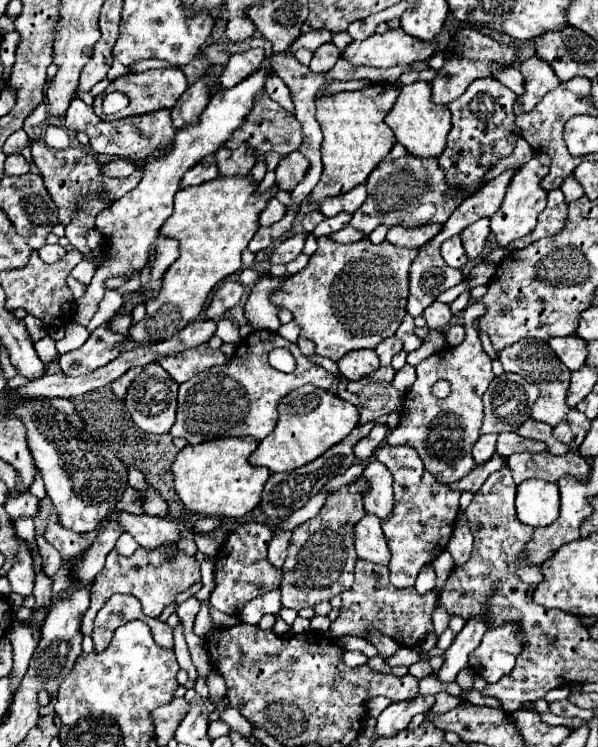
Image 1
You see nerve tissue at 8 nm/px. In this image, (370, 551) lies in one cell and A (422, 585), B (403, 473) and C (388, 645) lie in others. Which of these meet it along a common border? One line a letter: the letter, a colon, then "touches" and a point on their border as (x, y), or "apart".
A: apart
B: touches (386, 542)
C: apart

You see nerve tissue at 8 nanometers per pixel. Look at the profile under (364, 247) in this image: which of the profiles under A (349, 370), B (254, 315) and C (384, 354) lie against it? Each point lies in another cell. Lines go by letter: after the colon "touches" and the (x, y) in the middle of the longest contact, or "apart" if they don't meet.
A: touches (354, 349)
B: touches (271, 299)
C: touches (383, 340)

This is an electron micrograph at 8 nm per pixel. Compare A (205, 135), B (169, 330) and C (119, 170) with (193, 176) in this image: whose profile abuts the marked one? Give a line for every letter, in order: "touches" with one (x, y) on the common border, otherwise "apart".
A: touches (192, 166)
B: touches (199, 184)
C: apart

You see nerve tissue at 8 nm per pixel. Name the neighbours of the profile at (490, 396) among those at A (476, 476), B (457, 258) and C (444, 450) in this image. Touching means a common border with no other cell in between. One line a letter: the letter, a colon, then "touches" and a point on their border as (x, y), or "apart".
A: apart
B: apart
C: touches (483, 405)

